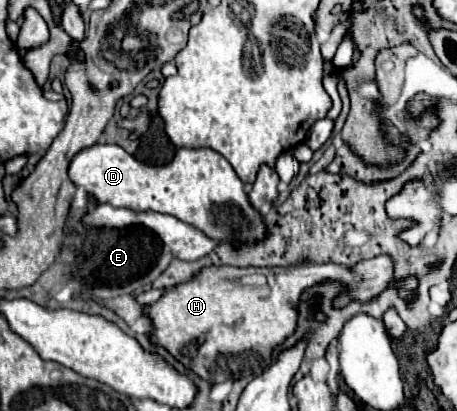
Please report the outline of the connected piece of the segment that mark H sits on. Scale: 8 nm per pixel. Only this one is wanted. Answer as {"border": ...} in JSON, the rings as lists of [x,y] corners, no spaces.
{"border":[[[386,255],[358,261],[354,267],[338,263],[280,267],[280,283],[272,277],[270,269],[206,267],[192,281],[176,285],[176,291],[166,291],[156,303],[146,307],[146,315],[154,325],[150,339],[166,347],[186,369],[192,369],[214,385],[232,377],[256,377],[272,365],[274,351],[296,331],[296,305],[300,303],[304,289],[324,281],[342,283],[344,289],[334,301],[334,307],[338,309],[352,301],[368,303],[390,283],[396,283],[396,293],[410,305],[416,299],[418,289],[416,277],[406,277],[402,281],[394,279],[394,261]]]}

